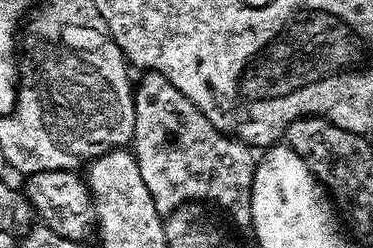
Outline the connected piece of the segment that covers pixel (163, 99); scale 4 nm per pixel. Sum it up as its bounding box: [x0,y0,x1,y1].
[132,71,256,221]

